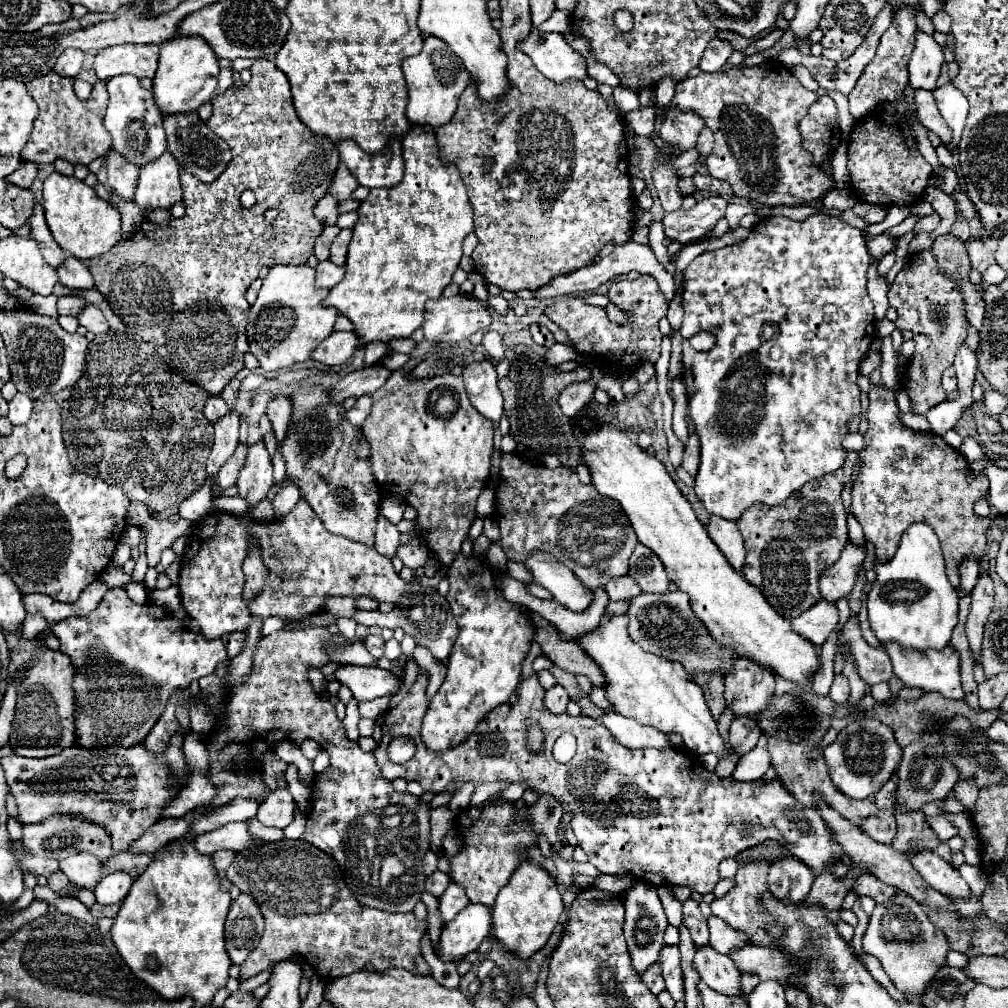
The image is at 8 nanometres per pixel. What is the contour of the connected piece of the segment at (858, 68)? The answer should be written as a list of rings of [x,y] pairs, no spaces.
[[[885,4],[885,8],[879,12],[879,16],[875,18],[875,22],[873,22],[873,26],[871,26],[871,30],[867,32],[867,36],[865,36],[865,42],[855,50],[855,54],[851,56],[851,58],[847,58],[847,60],[841,60],[841,62],[831,62],[831,60],[825,60],[823,56],[803,56],[801,53],[794,49],[788,48],[784,49],[780,52],[778,56],[779,62],[783,64],[785,67],[793,67],[797,64],[802,64],[811,72],[811,76],[821,84],[821,88],[827,88],[827,90],[835,90],[835,92],[841,92],[841,94],[845,94],[845,96],[849,96],[851,94],[851,90],[855,88],[855,84],[857,84],[857,78],[861,76],[861,72],[865,70],[865,66],[873,60],[873,56],[875,56],[875,48],[877,48],[877,42],[879,42],[879,38],[881,38],[881,34],[889,28],[889,24],[891,24],[891,6],[889,4]]]

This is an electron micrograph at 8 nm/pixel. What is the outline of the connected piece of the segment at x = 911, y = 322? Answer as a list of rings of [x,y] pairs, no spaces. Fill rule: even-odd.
[[[923,250],[919,254],[911,254],[909,262],[895,276],[889,288],[889,304],[897,310],[895,326],[899,330],[911,330],[913,340],[917,344],[915,356],[907,362],[907,394],[913,400],[915,412],[925,414],[931,406],[943,402],[947,398],[941,388],[941,374],[955,360],[957,346],[967,336],[967,318],[963,310],[963,298],[959,294],[959,286],[953,280],[947,280],[941,272],[937,272],[935,258],[931,250]]]

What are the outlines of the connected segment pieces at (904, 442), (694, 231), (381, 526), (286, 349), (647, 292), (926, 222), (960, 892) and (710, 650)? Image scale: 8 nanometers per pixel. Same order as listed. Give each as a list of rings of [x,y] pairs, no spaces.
[[[883,384],[869,388],[869,430],[865,448],[859,452],[863,468],[853,482],[851,512],[863,526],[865,540],[875,546],[879,562],[889,562],[899,546],[901,534],[915,522],[929,524],[941,540],[949,582],[959,586],[957,566],[965,556],[983,558],[989,518],[975,514],[973,506],[987,494],[987,476],[973,474],[965,456],[931,432],[915,432],[899,420],[895,390]]]
[[[709,196],[697,202],[691,210],[675,210],[663,216],[665,234],[671,240],[679,240],[683,244],[705,238],[711,228],[725,216],[729,202],[723,196]]]
[[[379,514],[377,520],[377,534],[375,534],[375,550],[379,554],[385,554],[389,558],[395,556],[399,546],[399,530],[395,524],[391,524],[389,520],[385,520],[383,514]]]
[[[273,266],[255,304],[249,310],[247,338],[251,354],[261,362],[265,372],[293,366],[311,358],[311,352],[331,332],[337,318],[337,310],[323,306],[327,288],[315,288],[315,270],[309,266]]]
[[[639,276],[637,280],[621,280],[613,282],[609,286],[609,300],[617,304],[623,310],[629,310],[633,314],[633,322],[627,326],[613,324],[607,318],[605,308],[589,306],[579,296],[563,296],[559,302],[545,308],[545,314],[567,332],[569,344],[583,354],[587,360],[595,362],[597,366],[609,370],[611,366],[619,370],[633,370],[641,362],[655,364],[661,356],[661,332],[659,332],[659,320],[667,314],[667,302],[663,300],[663,294],[657,286],[657,280],[653,276]]]
[[[935,214],[935,216],[929,216],[929,218],[921,218],[921,220],[917,220],[917,224],[915,224],[913,232],[915,232],[915,234],[931,232],[931,230],[935,230],[935,228],[937,228],[939,220],[941,220],[941,218],[939,218],[939,214]]]
[[[921,850],[911,856],[911,864],[917,868],[917,872],[923,876],[927,884],[931,884],[935,890],[943,892],[949,898],[969,898],[969,884],[963,880],[957,868],[953,868],[947,860],[939,858],[931,850]]]
[[[685,592],[639,594],[629,602],[629,634],[645,652],[681,662],[689,678],[693,678],[697,672],[709,670],[719,670],[723,674],[731,672],[731,660],[737,654],[729,648],[719,648],[719,644],[713,642],[703,622],[689,608],[689,596]]]

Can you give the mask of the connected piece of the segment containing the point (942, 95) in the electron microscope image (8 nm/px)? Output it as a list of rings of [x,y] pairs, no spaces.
[[[947,84],[943,88],[937,88],[935,92],[935,100],[939,106],[941,116],[945,118],[947,126],[953,132],[951,138],[951,154],[957,152],[957,144],[959,144],[959,136],[965,128],[965,120],[967,120],[967,110],[969,110],[969,102],[963,96],[963,92],[959,92],[953,84]]]

